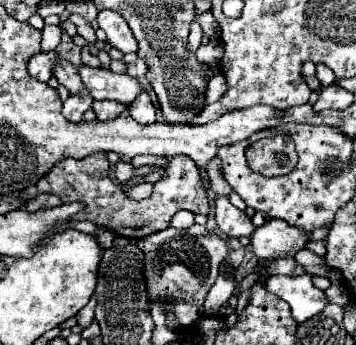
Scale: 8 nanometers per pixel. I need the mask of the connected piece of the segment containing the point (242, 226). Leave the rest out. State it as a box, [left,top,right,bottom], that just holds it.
[215,198,255,238]

